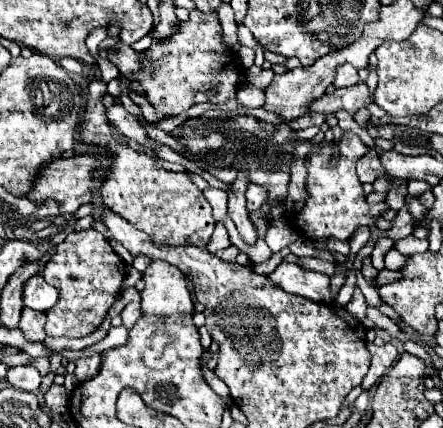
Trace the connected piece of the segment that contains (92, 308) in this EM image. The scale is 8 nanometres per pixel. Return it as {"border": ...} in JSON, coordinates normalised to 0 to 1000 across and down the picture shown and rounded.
{"border":[[[219,537],[160,542],[97,626],[97,650],[133,678],[129,710],[106,729],[102,776],[111,785],[187,790],[201,785],[237,743],[260,706],[287,640],[287,617],[264,598],[242,556]]]}

